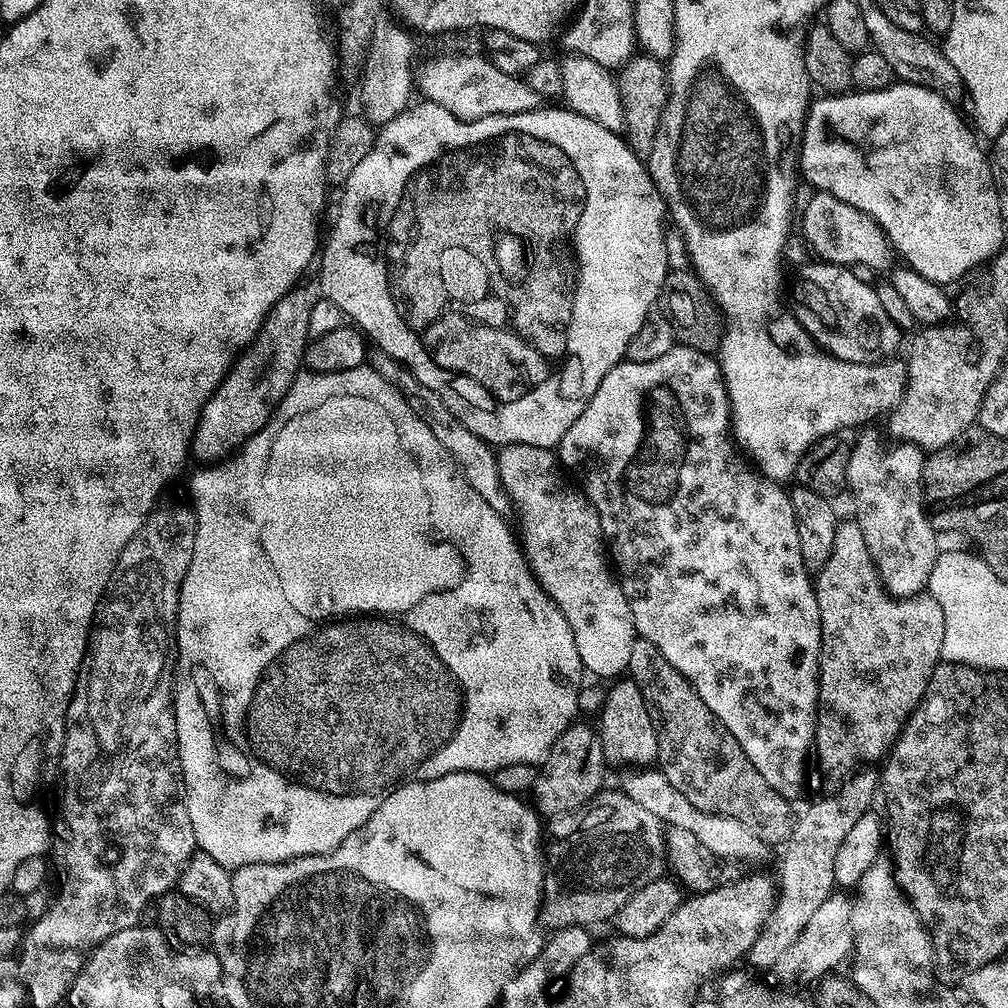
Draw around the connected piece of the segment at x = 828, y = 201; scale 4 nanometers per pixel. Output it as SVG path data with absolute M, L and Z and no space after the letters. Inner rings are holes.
M819 190L811 193L808 205L804 208L804 229L802 234L810 245L811 251L816 252L821 261L829 264L851 266L856 263L869 265L877 270L891 269L894 261L894 247L888 240L888 235L880 228L872 216L862 209L848 204L840 197L830 192Z

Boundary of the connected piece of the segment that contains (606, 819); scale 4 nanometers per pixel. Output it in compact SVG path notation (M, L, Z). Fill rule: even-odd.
M602 790L599 794L589 800L587 805L576 809L575 812L569 812L567 816L552 818L546 824L546 839L542 844L542 864L544 867L544 891L542 893L542 903L540 906L539 919L549 924L549 929L559 930L562 928L587 928L591 929L592 924L605 924L611 921L612 917L618 914L618 910L622 910L622 906L626 906L626 902L630 902L630 898L638 890L642 890L642 886L646 886L646 882L651 880L659 880L666 872L666 832L662 827L660 820L654 818L654 814L650 814L650 810L645 810L642 806L638 806L638 802L634 802L634 798L630 798L623 790L616 792L608 792Z

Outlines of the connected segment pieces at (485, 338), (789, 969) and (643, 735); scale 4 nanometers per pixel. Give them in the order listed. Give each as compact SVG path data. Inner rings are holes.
M413 103L405 108L403 112L376 132L376 141L372 143L370 154L366 154L366 158L362 158L362 162L358 162L358 167L354 169L354 174L350 174L350 178L343 184L341 192L344 193L340 196L340 209L336 212L336 221L333 222L332 233L328 236L328 252L321 251L318 256L318 264L320 260L320 284L301 283L299 286L291 288L277 304L272 305L272 309L268 312L268 317L264 319L264 325L260 327L260 331L256 334L256 339L236 357L232 367L225 374L223 382L212 391L212 397L204 404L204 409L200 411L200 421L196 424L196 433L193 434L190 441L191 455L204 460L200 462L223 461L233 455L241 444L246 443L254 434L258 434L258 430L262 430L262 426L266 426L266 422L272 417L274 410L282 402L282 398L288 393L290 386L302 371L304 350L308 347L310 339L308 334L310 330L310 310L314 310L314 302L323 299L335 302L344 311L345 317L355 327L359 328L361 333L371 343L373 340L377 344L375 347L379 351L390 355L392 359L396 359L398 363L408 368L414 374L414 378L418 378L418 382L422 382L422 386L430 386L430 390L434 390L434 394L438 394L438 398L442 398L442 402L446 402L446 406L450 406L454 418L461 420L471 432L478 434L478 438L485 440L489 446L525 444L526 446L555 449L559 445L561 438L566 434L566 430L570 430L570 426L574 426L574 421L577 420L578 414L582 414L582 410L586 410L586 402L590 402L594 390L598 390L598 386L602 386L602 378L606 378L606 374L610 374L612 367L625 359L630 338L634 338L634 334L638 334L638 329L641 328L642 322L646 322L649 312L653 311L654 305L659 301L664 280L668 277L670 271L666 246L664 245L666 233L666 228L665 226L663 227L664 220L666 224L664 200L661 198L659 190L656 189L656 183L653 182L652 175L649 174L645 161L632 151L632 147L628 145L628 141L623 135L606 130L606 126L602 126L593 120L587 120L582 124L582 117L567 106L559 106L560 108L541 106L535 108L533 112L523 112L522 114L498 114L497 116L486 116L477 120L459 120L457 116L450 114L450 110L442 110L440 104L419 103Z
M833 891L832 895L814 910L814 915L810 917L810 922L798 934L794 942L790 942L790 947L774 962L770 969L770 976L773 976L784 990L795 989L795 984L808 984L811 980L816 980L832 974L840 963L849 959L852 951L852 927L850 926L850 914L852 913L852 900L843 891Z
M620 678L613 688L604 693L604 705L599 710L598 731L604 747L604 758L609 765L636 764L632 766L652 766L657 763L658 738L656 727L650 718L650 710L646 710L646 698L642 698L642 690L631 678Z

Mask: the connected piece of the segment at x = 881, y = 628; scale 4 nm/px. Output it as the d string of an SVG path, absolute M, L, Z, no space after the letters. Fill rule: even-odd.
M841 519L834 530L834 550L830 554L830 559L826 561L826 566L815 573L814 587L818 598L818 614L820 615L820 685L818 686L818 702L816 703L816 743L814 745L814 760L820 763L825 774L840 782L847 781L853 773L861 766L872 766L870 764L883 761L888 753L892 751L900 736L900 731L904 729L904 724L912 717L912 711L920 704L926 694L926 686L934 674L934 670L942 663L942 642L946 634L946 618L942 618L942 606L927 594L919 596L906 596L897 598L888 595L884 591L884 583L880 580L878 570L870 558L870 550L866 550L866 538L862 530L856 525L855 519Z

